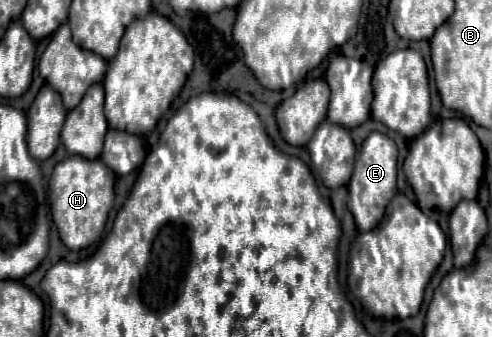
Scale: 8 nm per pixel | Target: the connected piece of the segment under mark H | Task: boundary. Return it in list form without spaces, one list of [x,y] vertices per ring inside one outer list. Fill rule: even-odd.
[[[69,156],[53,168],[49,180],[49,202],[51,202],[51,216],[61,242],[77,252],[95,244],[107,222],[107,214],[113,206],[113,184],[115,174],[101,162],[101,160],[87,160],[81,156]]]

